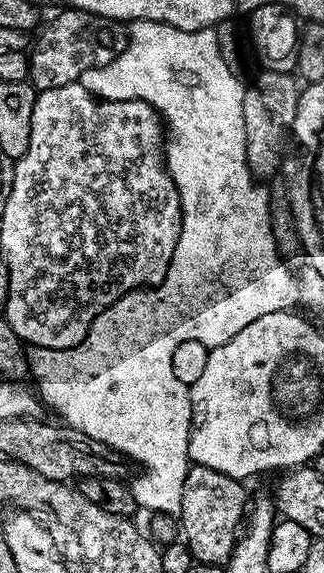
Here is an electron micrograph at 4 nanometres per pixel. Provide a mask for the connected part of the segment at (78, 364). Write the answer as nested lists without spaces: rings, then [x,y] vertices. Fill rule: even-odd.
[[[155,20],[133,21],[128,28],[126,49],[108,66],[86,70],[80,82],[89,92],[94,93],[99,100],[120,100],[148,104],[154,109],[155,113],[160,114],[161,119],[168,125],[168,139],[164,144],[164,159],[166,161],[166,170],[174,179],[174,185],[182,203],[182,229],[180,230],[180,238],[176,242],[176,250],[172,254],[172,262],[168,266],[168,274],[161,277],[159,284],[162,285],[158,289],[142,286],[139,287],[137,292],[129,292],[116,302],[112,302],[112,306],[105,308],[94,319],[89,334],[75,348],[52,350],[51,348],[31,347],[25,353],[26,366],[29,375],[34,375],[34,380],[38,383],[38,388],[36,387],[37,395],[41,397],[49,409],[50,407],[55,408],[63,416],[61,419],[70,428],[80,430],[80,434],[88,434],[94,441],[107,445],[111,451],[120,453],[123,457],[128,456],[142,464],[145,469],[144,472],[130,482],[137,507],[142,510],[146,509],[147,512],[152,514],[176,518],[182,513],[184,482],[187,480],[190,469],[191,402],[189,385],[180,382],[172,371],[172,350],[176,350],[176,347],[180,346],[180,342],[188,342],[189,340],[200,342],[208,349],[224,346],[224,342],[236,338],[236,334],[240,334],[240,330],[244,330],[244,326],[256,322],[256,318],[264,318],[264,314],[269,312],[285,312],[297,309],[299,307],[297,304],[306,296],[306,288],[298,281],[297,274],[290,269],[293,267],[283,260],[281,254],[277,252],[276,242],[273,241],[272,226],[269,224],[269,194],[267,189],[250,173],[250,167],[246,161],[244,98],[246,97],[247,85],[243,83],[239,76],[232,74],[232,70],[228,70],[228,66],[220,54],[218,33],[214,28],[202,28],[198,32],[185,32]]]

